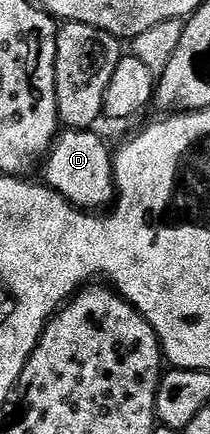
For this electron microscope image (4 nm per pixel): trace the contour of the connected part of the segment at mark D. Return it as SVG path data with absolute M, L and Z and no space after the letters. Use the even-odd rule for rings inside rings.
M63 129L56 134L51 150L45 156L45 162L42 164L41 176L42 182L51 190L55 191L61 197L65 197L75 207L84 209L99 209L103 202L110 200L113 195L115 185L115 164L113 162L112 148L107 148L107 143L98 135L98 130L88 129L85 131L72 131Z

